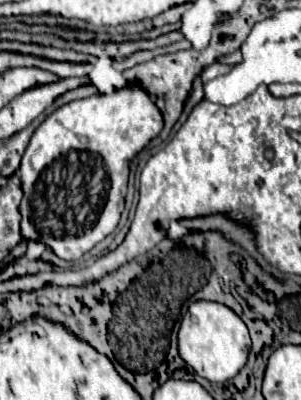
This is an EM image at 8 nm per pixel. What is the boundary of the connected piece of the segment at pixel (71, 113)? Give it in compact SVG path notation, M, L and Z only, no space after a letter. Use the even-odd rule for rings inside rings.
M129 82L127 86L111 92L111 94L93 94L89 98L73 100L69 104L63 104L53 114L49 114L39 128L35 130L23 158L21 158L21 188L23 188L23 200L21 200L21 234L25 240L39 240L51 246L51 250L63 258L63 260L77 260L85 252L89 252L95 244L99 244L105 236L109 236L121 218L125 192L127 192L127 176L129 176L129 162L131 158L149 144L151 138L155 138L163 128L163 114L155 104L155 98L139 84ZM95 162L99 166L105 166L105 176L101 182L109 182L105 186L105 200L97 204L97 214L89 216L89 200L83 202L81 196L85 196L85 190L89 188L85 182L85 174L93 172Z

